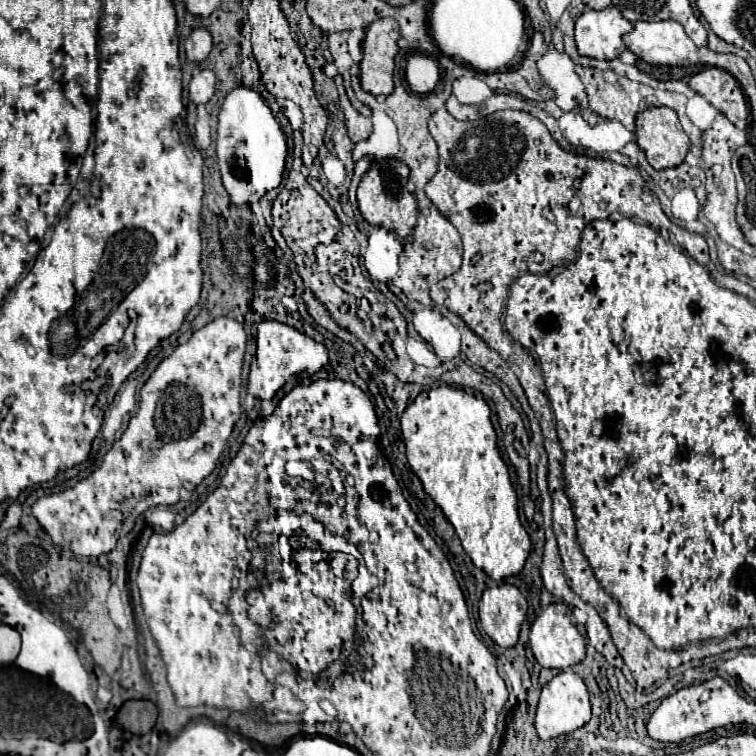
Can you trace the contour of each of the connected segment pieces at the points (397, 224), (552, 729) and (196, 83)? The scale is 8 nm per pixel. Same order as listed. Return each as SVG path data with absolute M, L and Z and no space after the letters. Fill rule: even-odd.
M385 159L385 161L377 161L377 165L371 165L371 169L365 173L357 189L357 201L363 219L369 225L377 225L393 231L403 245L411 241L411 233L417 221L417 201L407 191L407 177L409 177L409 169L401 165L401 161Z
M561 671L555 675L541 691L537 713L535 713L535 729L537 735L547 741L561 733L571 733L579 727L583 727L591 719L591 703L589 703L589 691L583 683L583 679L573 671Z
M203 69L199 71L197 75L193 75L191 83L189 83L189 99L195 103L195 105L201 105L201 103L207 103L211 97L213 97L213 91L215 91L215 73L209 71L209 69Z

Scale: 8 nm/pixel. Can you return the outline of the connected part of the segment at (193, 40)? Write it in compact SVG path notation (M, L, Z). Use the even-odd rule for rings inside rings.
M195 29L191 37L185 41L185 53L187 61L201 63L211 51L211 35L207 29Z

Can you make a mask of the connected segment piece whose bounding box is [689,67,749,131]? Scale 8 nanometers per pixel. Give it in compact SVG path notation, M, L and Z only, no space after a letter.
M719 67L705 69L689 79L689 87L703 95L717 111L721 111L737 129L747 131L749 111L745 95L731 73Z

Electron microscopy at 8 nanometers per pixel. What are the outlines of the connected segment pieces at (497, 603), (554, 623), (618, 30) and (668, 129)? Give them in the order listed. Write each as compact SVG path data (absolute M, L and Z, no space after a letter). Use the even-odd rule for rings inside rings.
M515 585L485 589L479 603L479 619L485 633L499 647L513 647L519 639L521 623L527 617L527 599Z
M551 603L545 607L537 619L531 625L529 633L529 645L531 651L541 667L549 669L567 669L571 665L577 665L585 657L585 639L579 635L577 627L571 621L571 609L565 603Z
M609 5L601 11L585 9L575 21L575 45L577 51L593 59L615 59L625 51L621 37L631 31L633 25L621 17L621 13Z
M669 107L641 111L635 119L635 135L653 169L677 167L689 151L689 137L681 129L677 113Z

